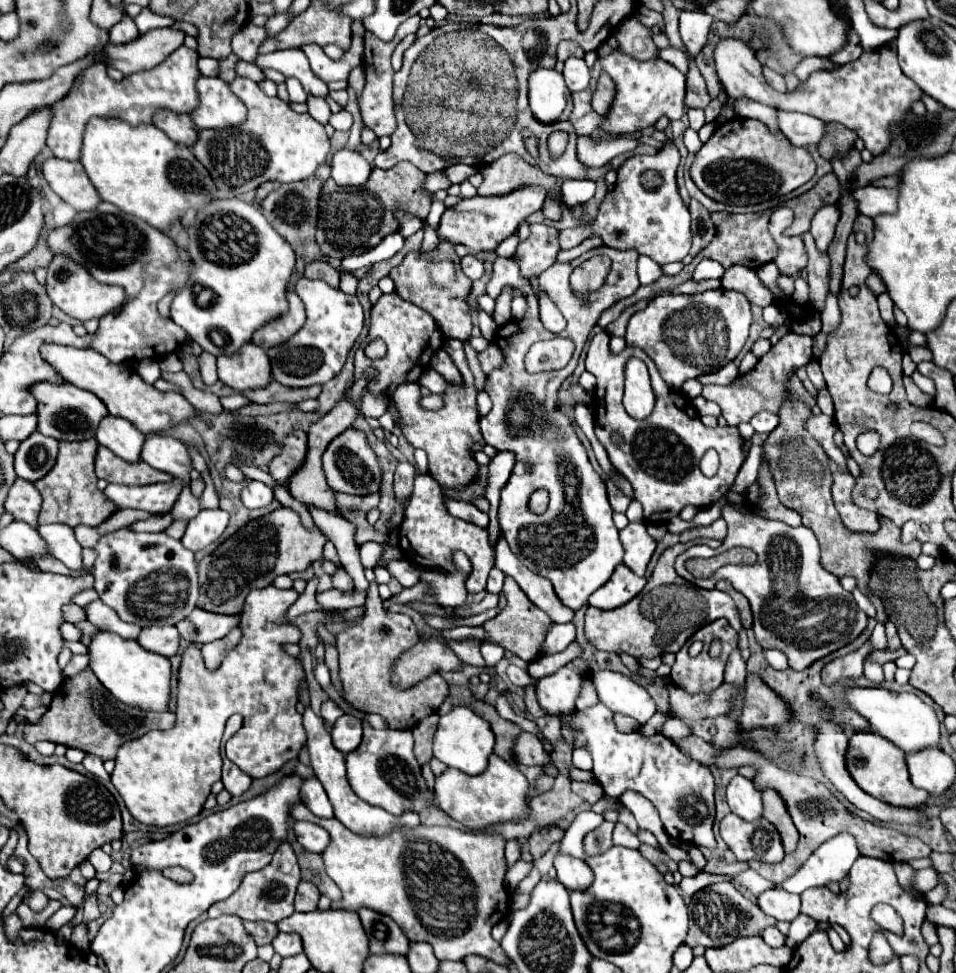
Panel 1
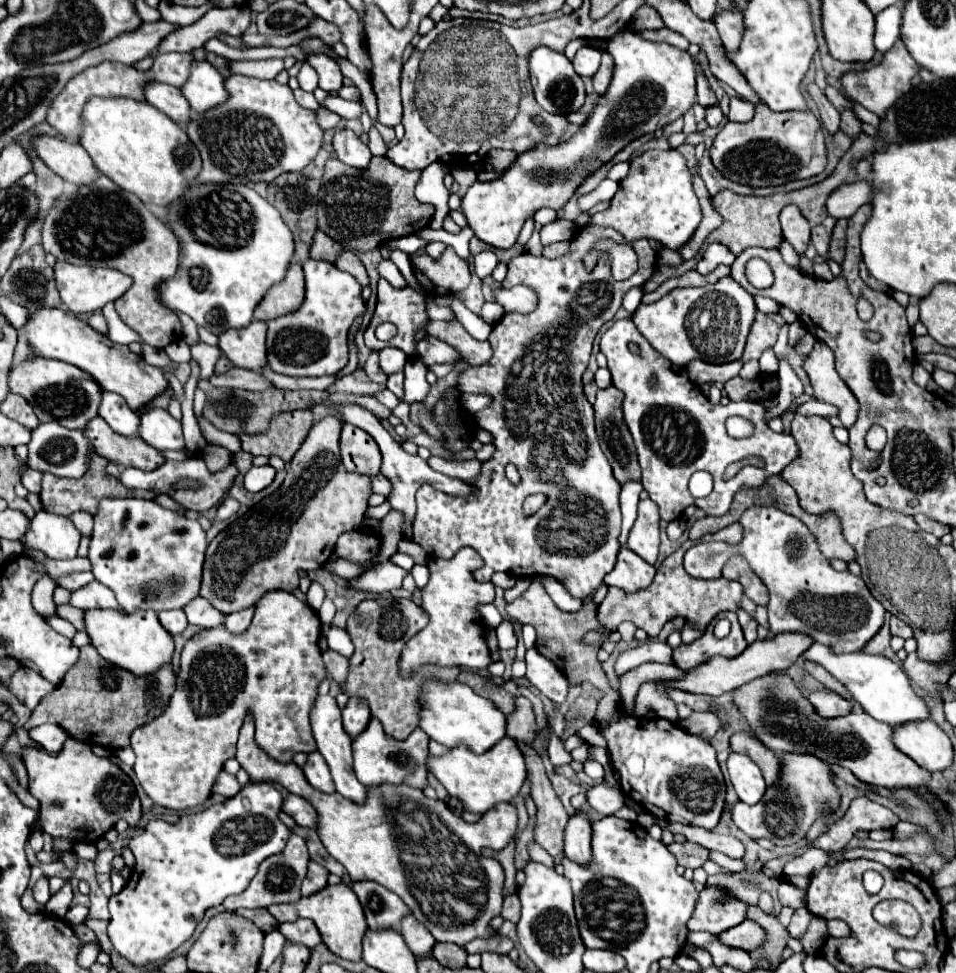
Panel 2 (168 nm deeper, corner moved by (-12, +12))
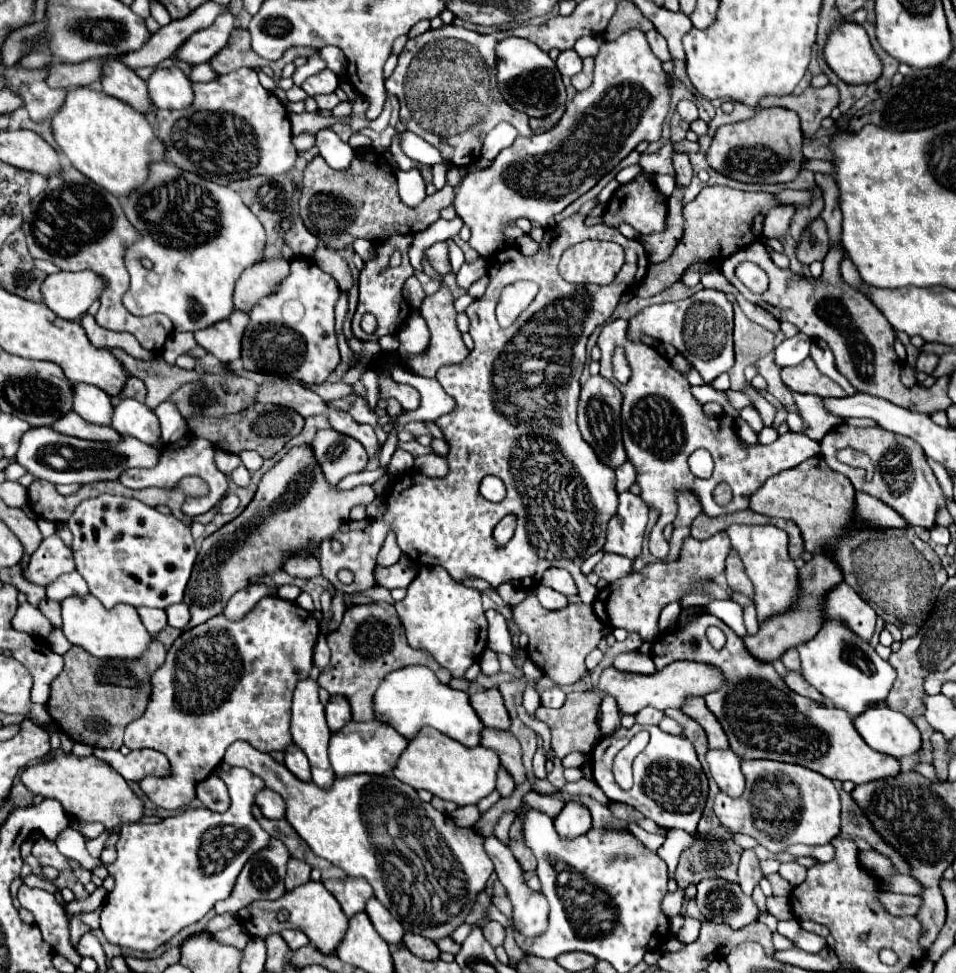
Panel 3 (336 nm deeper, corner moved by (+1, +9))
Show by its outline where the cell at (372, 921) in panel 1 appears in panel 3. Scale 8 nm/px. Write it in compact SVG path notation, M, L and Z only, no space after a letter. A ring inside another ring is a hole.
M345 878L343 882L341 880L327 880L323 884L339 900L347 918L353 918L353 914L363 912L365 902L369 902L369 898L375 896L369 882L365 882L361 878Z

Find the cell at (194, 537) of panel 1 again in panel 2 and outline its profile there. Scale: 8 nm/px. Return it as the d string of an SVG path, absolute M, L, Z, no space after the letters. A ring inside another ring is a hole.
M226 497L226 499L222 501L222 505L218 507L218 513L216 513L216 521L224 521L224 519L232 517L232 515L238 511L238 507L240 507L240 503L238 503L236 499L232 499L232 497Z

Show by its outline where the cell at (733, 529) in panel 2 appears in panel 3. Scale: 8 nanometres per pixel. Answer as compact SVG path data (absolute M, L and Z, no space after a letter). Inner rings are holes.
M719 532L703 542L695 538L685 538L677 560L651 562L641 572L633 572L627 578L599 590L593 602L593 610L603 624L611 628L625 628L627 632L639 632L645 642L653 642L659 634L657 620L661 610L669 602L679 602L685 594L693 592L695 588L701 588L711 578L723 574L725 558L729 550L731 550L731 542L727 532Z

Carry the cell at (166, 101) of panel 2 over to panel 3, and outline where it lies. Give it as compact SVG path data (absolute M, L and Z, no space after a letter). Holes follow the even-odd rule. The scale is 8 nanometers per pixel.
M117 60L107 62L101 86L109 96L123 100L125 104L133 106L137 112L153 110L153 104L149 102L149 90L145 88L145 80Z

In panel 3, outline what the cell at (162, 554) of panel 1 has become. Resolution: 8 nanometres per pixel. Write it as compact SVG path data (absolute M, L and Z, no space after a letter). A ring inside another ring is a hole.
M101 494L81 502L67 526L73 534L77 572L107 608L115 604L167 608L183 600L197 558L191 530L183 520L161 514L135 498Z

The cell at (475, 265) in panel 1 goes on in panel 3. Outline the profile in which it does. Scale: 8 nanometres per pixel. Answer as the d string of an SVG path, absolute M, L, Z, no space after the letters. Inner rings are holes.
M479 258L479 260L471 262L471 264L465 262L465 264L461 266L461 270L457 272L457 284L467 290L467 288L469 288L475 280L479 280L483 274L487 274L487 264L485 264L483 258Z

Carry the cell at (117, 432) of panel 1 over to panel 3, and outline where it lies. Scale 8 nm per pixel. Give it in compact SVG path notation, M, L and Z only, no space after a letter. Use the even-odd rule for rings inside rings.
M75 384L73 396L75 396L73 408L81 418L85 418L87 422L99 424L99 426L111 426L113 404L111 404L111 398L101 388L87 386L87 384Z

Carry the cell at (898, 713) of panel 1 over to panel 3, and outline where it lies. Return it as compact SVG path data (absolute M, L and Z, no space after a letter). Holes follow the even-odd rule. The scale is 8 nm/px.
M827 622L815 638L811 638L809 642L797 646L797 652L801 656L801 672L803 678L815 686L829 704L833 704L835 708L843 708L845 712L849 712L853 718L857 714L861 714L861 710L869 710L869 706L877 704L877 702L885 702L889 696L889 688L893 684L893 680L889 676L895 676L895 668L885 662L871 646L869 642L863 642L859 636L855 636L843 622Z

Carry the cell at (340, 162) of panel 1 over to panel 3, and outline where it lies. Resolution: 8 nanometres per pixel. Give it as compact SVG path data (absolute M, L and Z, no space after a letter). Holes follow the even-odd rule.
M325 128L315 134L315 144L319 148L319 154L333 170L347 170L351 160L355 158L355 150L343 142L333 130Z

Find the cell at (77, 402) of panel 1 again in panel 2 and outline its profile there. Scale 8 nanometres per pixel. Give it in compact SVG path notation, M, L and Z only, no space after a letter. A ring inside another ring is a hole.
M44 357L26 359L16 367L12 367L8 377L8 387L10 393L24 397L32 405L36 417L42 423L56 421L66 429L84 429L86 423L94 415L98 415L98 399L102 397L100 385L82 369L64 361L54 361Z

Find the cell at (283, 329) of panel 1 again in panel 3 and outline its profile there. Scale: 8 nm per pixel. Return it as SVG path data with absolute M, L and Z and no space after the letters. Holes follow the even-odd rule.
M263 260L257 266L245 270L235 286L235 308L241 312L249 312L261 298L269 296L289 274L287 260Z

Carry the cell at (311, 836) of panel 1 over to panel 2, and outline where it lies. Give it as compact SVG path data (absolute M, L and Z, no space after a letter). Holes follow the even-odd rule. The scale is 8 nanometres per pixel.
M288 793L288 797L282 801L282 811L288 813L302 827L312 827L312 829L316 827L318 817L316 817L314 807L306 799L302 799L298 795Z

